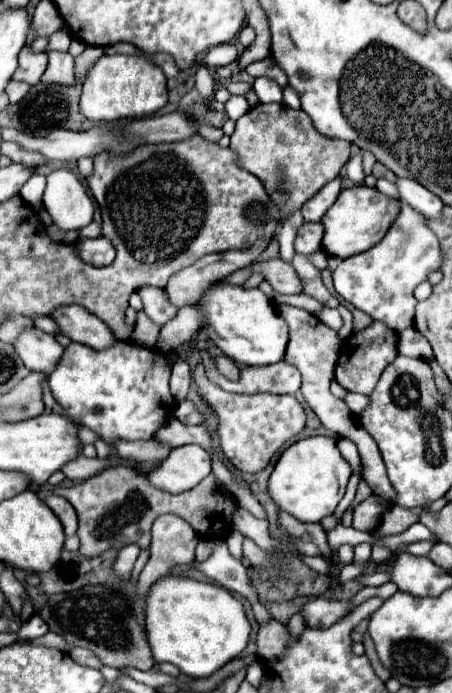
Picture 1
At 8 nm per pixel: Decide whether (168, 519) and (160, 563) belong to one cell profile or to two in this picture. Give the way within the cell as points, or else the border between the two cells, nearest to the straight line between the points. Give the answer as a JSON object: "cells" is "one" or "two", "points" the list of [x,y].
{"cells":"one","points":[[172,530]]}

